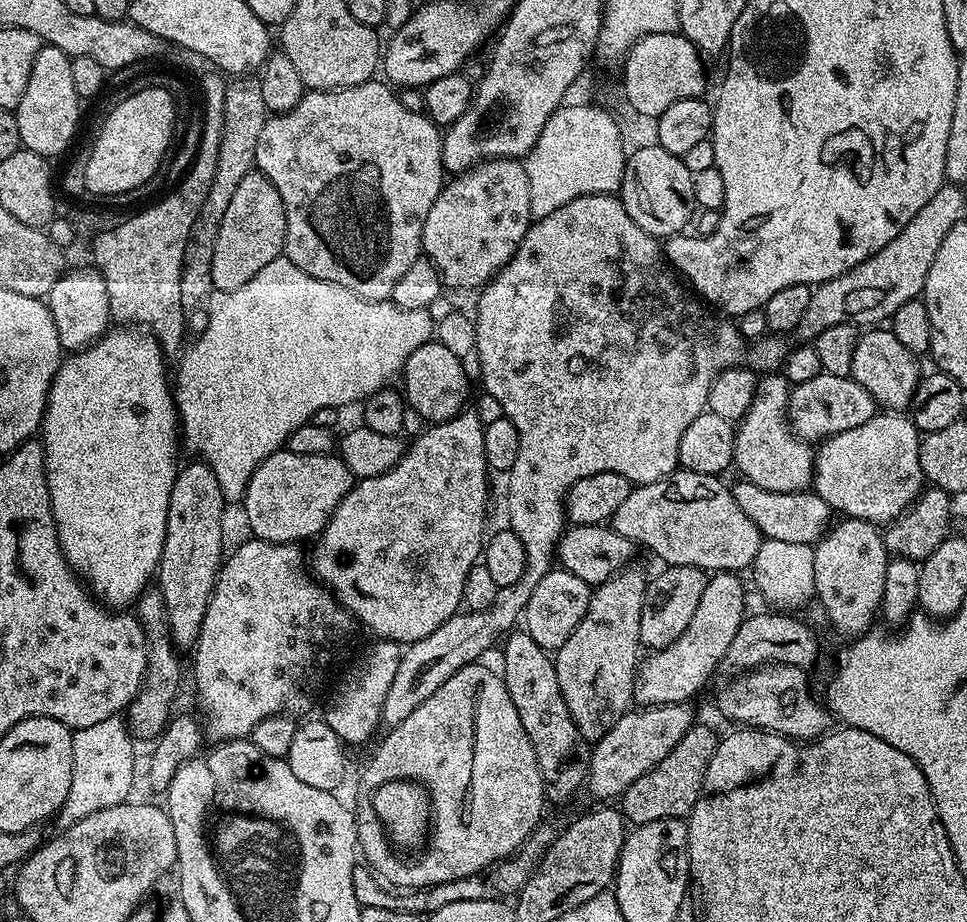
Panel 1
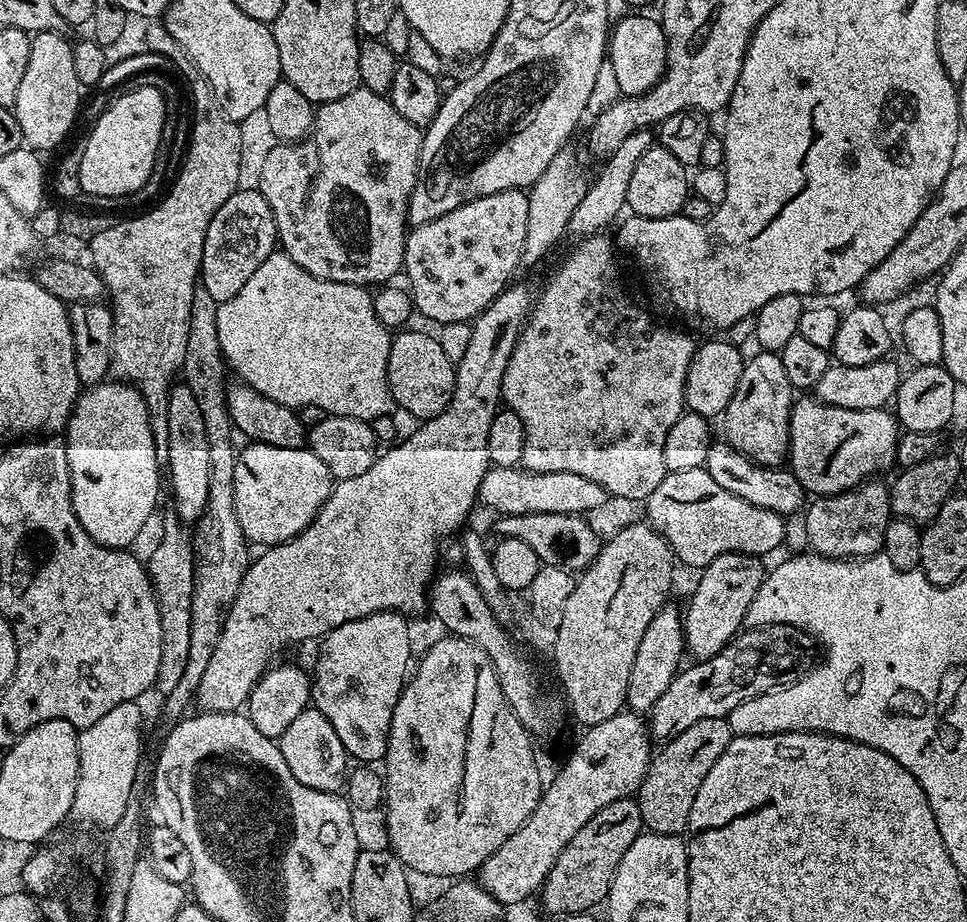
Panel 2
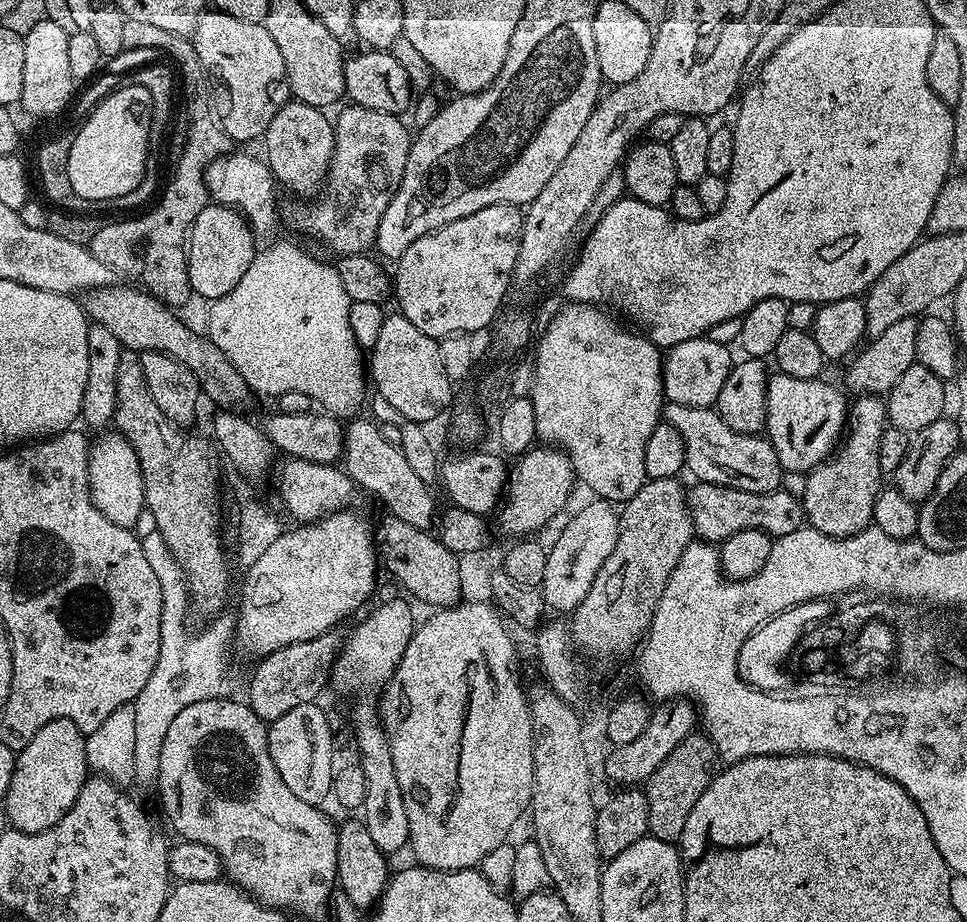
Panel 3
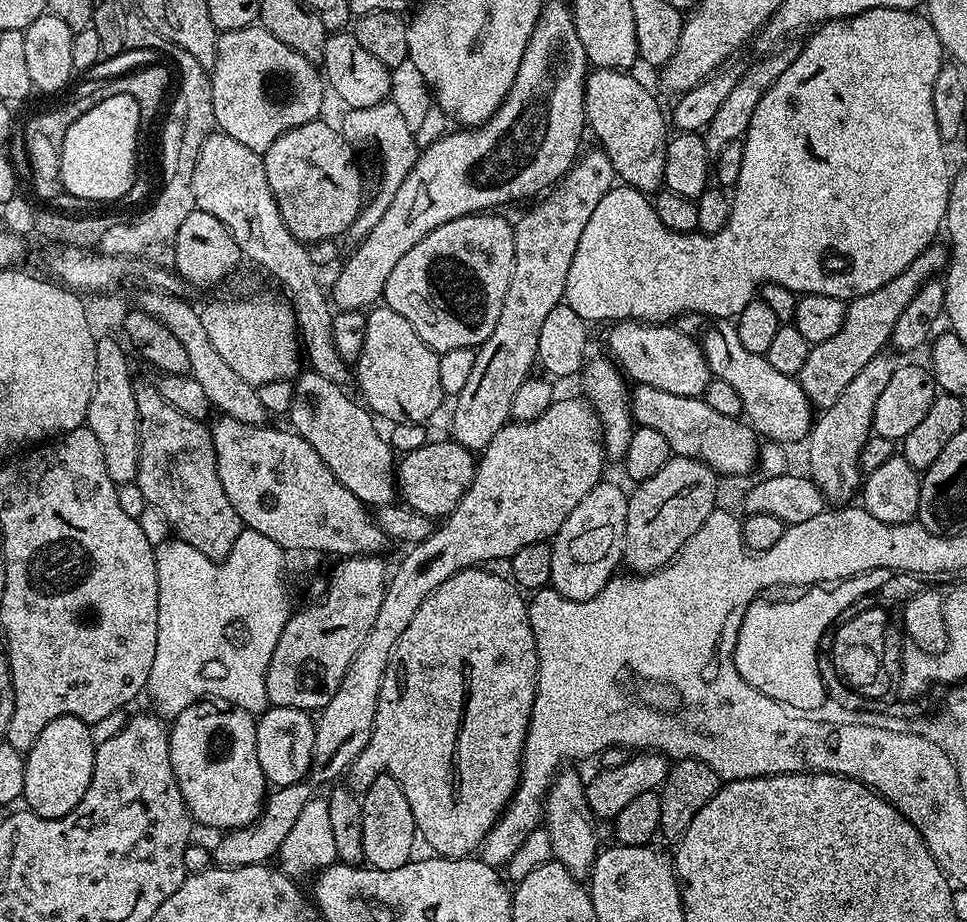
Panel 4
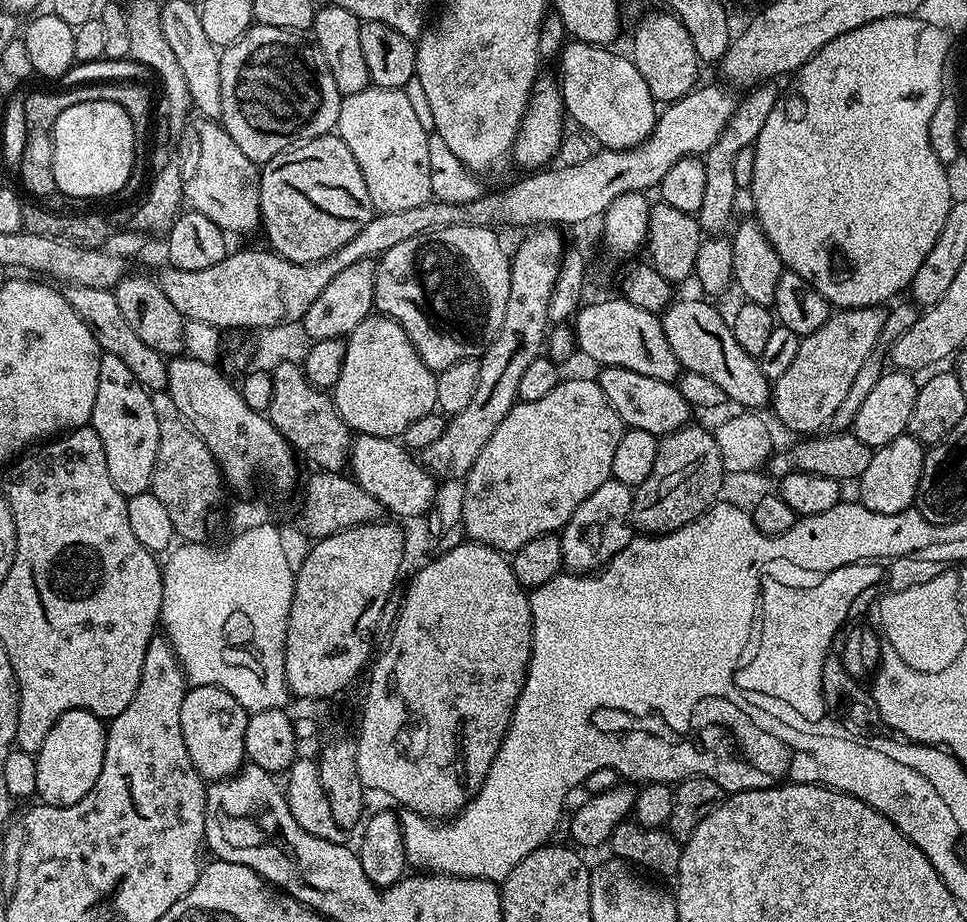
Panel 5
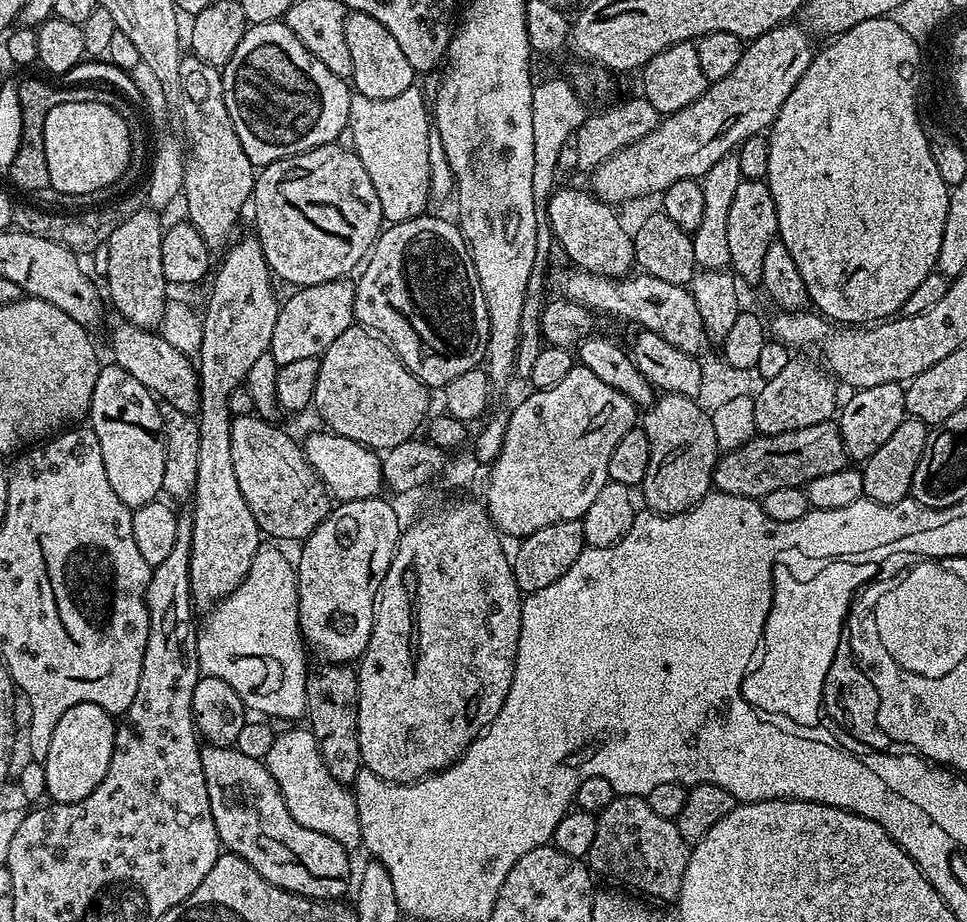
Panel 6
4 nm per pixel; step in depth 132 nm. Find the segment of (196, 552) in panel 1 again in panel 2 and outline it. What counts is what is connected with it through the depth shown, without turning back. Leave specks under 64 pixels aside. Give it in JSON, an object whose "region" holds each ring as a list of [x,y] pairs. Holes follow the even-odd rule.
{"region":[[[173,383],[168,390],[166,426],[166,476],[172,479],[172,500],[176,503],[176,512],[181,516],[181,521],[195,522],[206,506],[206,494],[210,490],[210,442],[206,438],[206,422],[202,422],[202,410],[186,383]]]}

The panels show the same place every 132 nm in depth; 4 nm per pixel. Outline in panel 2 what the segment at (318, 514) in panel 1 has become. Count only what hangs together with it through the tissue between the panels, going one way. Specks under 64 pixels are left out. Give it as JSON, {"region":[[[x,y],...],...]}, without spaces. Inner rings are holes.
{"region":[[[248,442],[237,451],[234,466],[234,510],[238,514],[238,526],[242,526],[242,534],[253,545],[271,546],[293,540],[302,530],[310,526],[310,522],[322,510],[326,498],[330,498],[334,481],[330,470],[326,470],[326,462],[318,458],[311,448],[305,446],[286,450],[282,446],[266,446]]]}

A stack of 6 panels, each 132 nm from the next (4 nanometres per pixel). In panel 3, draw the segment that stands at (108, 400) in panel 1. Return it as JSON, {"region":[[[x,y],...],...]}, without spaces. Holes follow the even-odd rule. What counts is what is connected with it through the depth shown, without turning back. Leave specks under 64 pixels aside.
{"region":[[[115,430],[108,431],[100,434],[105,436],[93,439],[88,450],[90,494],[96,509],[110,522],[123,528],[132,528],[139,522],[140,515],[143,517],[146,512],[142,470],[138,454],[134,454],[134,446],[130,446],[128,439]]]}

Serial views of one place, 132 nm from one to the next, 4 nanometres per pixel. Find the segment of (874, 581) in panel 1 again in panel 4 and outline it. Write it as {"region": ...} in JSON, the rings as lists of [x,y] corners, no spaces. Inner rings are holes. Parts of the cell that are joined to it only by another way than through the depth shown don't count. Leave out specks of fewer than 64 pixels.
{"region":[[[891,351],[879,352],[858,375],[850,381],[850,386],[842,390],[842,394],[834,402],[834,406],[823,409],[812,421],[812,431],[806,437],[808,444],[807,475],[818,486],[825,501],[832,506],[844,506],[852,495],[857,495],[862,484],[860,471],[860,455],[862,446],[866,446],[869,436],[873,435],[872,419],[874,418],[874,402],[882,394],[882,389],[890,383],[890,377],[898,366],[898,360]]]}

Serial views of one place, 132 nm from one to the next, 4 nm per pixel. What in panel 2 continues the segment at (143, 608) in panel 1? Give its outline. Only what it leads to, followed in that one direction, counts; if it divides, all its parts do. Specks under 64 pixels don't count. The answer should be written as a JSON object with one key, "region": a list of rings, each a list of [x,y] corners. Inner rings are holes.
{"region":[[[176,524],[165,526],[152,557],[146,560],[148,577],[152,579],[152,588],[156,592],[158,610],[162,618],[162,662],[158,666],[158,678],[154,685],[155,691],[160,691],[160,694],[172,691],[181,681],[190,649],[191,596],[194,594],[195,584],[192,541],[189,533],[184,533],[179,528],[181,525]]]}

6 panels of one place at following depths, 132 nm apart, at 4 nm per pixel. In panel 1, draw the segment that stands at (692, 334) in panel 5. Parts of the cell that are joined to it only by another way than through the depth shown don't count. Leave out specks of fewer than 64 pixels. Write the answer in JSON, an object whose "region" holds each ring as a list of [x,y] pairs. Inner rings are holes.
{"region":[[[877,414],[870,417],[862,426],[854,430],[842,430],[826,440],[819,441],[814,455],[816,465],[812,471],[811,487],[832,507],[833,513],[847,518],[853,516],[859,520],[869,520],[877,526],[887,526],[916,501],[926,481],[920,465],[920,442],[922,434],[904,414]]]}

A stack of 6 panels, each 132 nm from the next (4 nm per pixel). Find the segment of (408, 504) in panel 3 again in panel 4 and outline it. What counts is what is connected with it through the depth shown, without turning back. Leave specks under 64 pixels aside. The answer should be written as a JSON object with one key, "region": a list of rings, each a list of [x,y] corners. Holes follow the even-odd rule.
{"region":[[[301,371],[294,383],[294,402],[286,417],[291,431],[314,446],[314,454],[330,466],[330,474],[334,474],[334,478],[354,494],[354,498],[369,506],[393,503],[398,496],[397,461],[385,433],[376,429],[377,421],[372,413],[359,399],[351,400],[343,387],[314,371]]]}

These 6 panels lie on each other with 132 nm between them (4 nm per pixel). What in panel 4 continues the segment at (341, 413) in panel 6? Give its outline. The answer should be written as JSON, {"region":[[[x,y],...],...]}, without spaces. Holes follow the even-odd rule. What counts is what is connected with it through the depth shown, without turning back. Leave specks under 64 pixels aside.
{"region":[[[376,306],[367,313],[366,342],[354,365],[354,384],[360,387],[359,399],[373,417],[392,424],[418,422],[424,424],[445,397],[438,378],[438,353],[394,310]]]}

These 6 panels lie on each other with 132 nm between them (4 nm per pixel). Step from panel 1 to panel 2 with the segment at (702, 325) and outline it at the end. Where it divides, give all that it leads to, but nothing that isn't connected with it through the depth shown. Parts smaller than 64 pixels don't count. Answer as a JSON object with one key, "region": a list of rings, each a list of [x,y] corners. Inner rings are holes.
{"region":[[[597,234],[595,236],[583,237],[568,252],[568,257],[557,266],[552,272],[552,277],[544,284],[544,289],[538,292],[535,297],[532,312],[528,316],[528,320],[524,323],[522,334],[518,338],[518,342],[514,346],[514,354],[510,354],[510,362],[506,362],[506,374],[502,374],[502,390],[500,395],[503,403],[506,405],[507,411],[518,414],[518,418],[522,418],[522,426],[526,426],[526,450],[522,461],[523,467],[529,472],[565,472],[566,474],[582,474],[582,478],[590,478],[590,482],[598,482],[608,491],[609,497],[620,500],[640,500],[647,501],[650,494],[654,494],[654,490],[658,490],[658,482],[662,482],[662,478],[668,475],[666,470],[666,462],[662,462],[662,446],[666,446],[666,434],[670,434],[670,426],[674,426],[674,422],[678,422],[678,418],[684,415],[686,409],[684,407],[684,391],[686,390],[686,370],[690,370],[690,362],[694,358],[698,347],[697,341],[692,341],[684,332],[675,332],[672,328],[663,328],[660,324],[655,324],[630,297],[624,293],[624,288],[620,285],[620,272],[616,269],[616,252],[611,239],[607,240],[607,235]]]}

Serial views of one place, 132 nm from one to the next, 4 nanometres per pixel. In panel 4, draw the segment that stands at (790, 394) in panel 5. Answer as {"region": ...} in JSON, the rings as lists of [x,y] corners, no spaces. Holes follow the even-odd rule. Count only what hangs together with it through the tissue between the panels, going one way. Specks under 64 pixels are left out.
{"region":[[[933,242],[926,250],[922,250],[922,254],[918,254],[918,258],[914,258],[914,262],[910,262],[910,266],[906,266],[898,278],[890,278],[886,286],[878,286],[878,290],[870,290],[870,294],[862,294],[847,301],[848,309],[842,330],[838,330],[834,338],[826,338],[826,342],[818,342],[809,347],[806,363],[802,365],[798,379],[813,409],[823,410],[834,406],[842,390],[846,390],[846,386],[850,386],[850,381],[858,375],[858,370],[862,370],[870,358],[889,347],[898,314],[910,306],[910,298],[918,294],[926,281],[947,269],[950,252],[941,244]]]}

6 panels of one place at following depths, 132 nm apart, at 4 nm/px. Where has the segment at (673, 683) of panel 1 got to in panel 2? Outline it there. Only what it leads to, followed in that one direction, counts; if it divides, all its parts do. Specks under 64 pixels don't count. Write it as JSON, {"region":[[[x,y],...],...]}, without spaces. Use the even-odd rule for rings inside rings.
{"region":[[[731,552],[714,558],[714,562],[699,573],[700,581],[688,600],[688,609],[685,607],[682,612],[684,646],[693,661],[716,656],[736,639],[738,631],[745,625],[746,610],[750,608],[750,602],[754,602],[754,594],[758,594],[760,583],[766,575],[766,568],[760,564],[763,564],[761,557]]]}

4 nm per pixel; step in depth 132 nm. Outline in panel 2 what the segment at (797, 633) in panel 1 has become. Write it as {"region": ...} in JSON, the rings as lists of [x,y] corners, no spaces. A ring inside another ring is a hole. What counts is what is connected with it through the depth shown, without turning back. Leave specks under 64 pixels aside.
{"region":[[[780,626],[748,628],[716,656],[689,663],[689,668],[687,665],[677,672],[670,686],[666,686],[662,698],[654,702],[646,720],[651,739],[656,742],[670,741],[682,734],[682,730],[690,730],[694,722],[702,722],[702,718],[727,718],[734,706],[742,701],[795,681],[801,671],[800,648],[796,645],[795,635],[795,631]]]}

